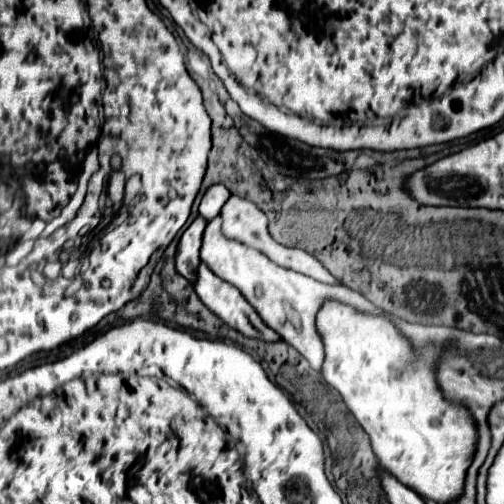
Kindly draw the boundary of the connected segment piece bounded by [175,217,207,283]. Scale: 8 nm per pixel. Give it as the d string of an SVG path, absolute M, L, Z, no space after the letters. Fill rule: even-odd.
M197 217L183 233L179 247L177 247L177 255L175 255L175 267L177 271L189 281L193 283L197 279L197 265L201 265L201 239L203 239L203 229L205 229L207 221L203 217Z

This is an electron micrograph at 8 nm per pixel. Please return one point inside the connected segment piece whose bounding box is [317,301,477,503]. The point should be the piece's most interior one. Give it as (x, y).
(426, 442)

